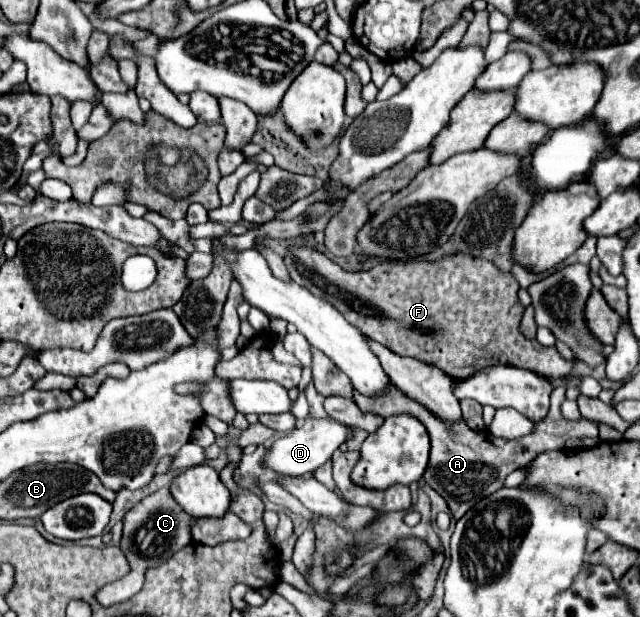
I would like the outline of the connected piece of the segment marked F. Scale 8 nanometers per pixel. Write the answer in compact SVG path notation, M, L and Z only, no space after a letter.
M288 246L284 264L296 284L302 284L312 294L324 294L324 298L330 300L330 304L334 304L366 338L376 340L398 356L412 356L426 364L434 364L456 380L466 380L474 372L494 364L526 368L546 378L560 378L564 372L572 370L572 362L562 358L556 346L546 348L538 340L526 338L520 332L520 320L524 314L524 306L518 302L520 286L510 272L502 272L486 258L460 252L432 262L382 262L370 270L346 272L316 248Z

